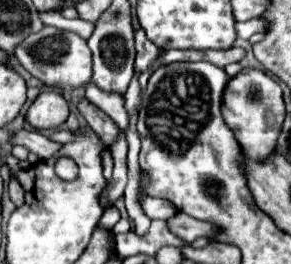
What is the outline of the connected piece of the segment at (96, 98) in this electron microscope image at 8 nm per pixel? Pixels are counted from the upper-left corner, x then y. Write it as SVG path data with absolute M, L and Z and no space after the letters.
M87 82L85 84L85 96L95 106L99 106L103 112L107 112L113 118L113 122L117 122L117 126L121 126L121 130L127 130L129 116L127 116L127 110L123 106L123 98L119 94L107 94L107 92L99 90L93 82Z

